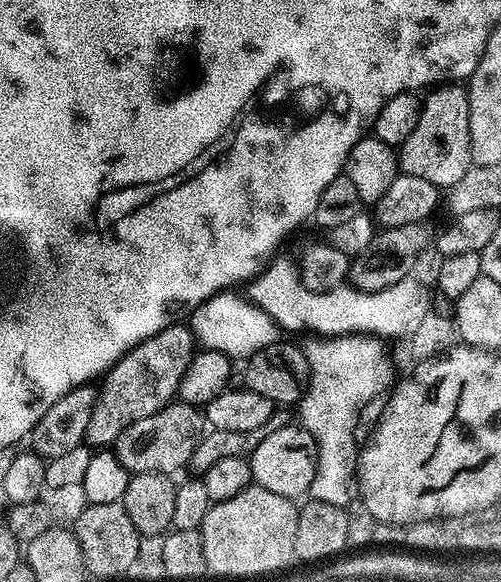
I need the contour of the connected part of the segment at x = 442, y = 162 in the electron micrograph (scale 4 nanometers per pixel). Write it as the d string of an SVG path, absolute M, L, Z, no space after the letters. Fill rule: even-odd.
M448 83L436 87L423 98L416 126L398 146L398 169L405 177L426 179L426 183L447 187L462 177L470 167L465 152L452 153L462 141L462 122L466 117L466 93L459 84ZM432 93L432 94L431 94Z

